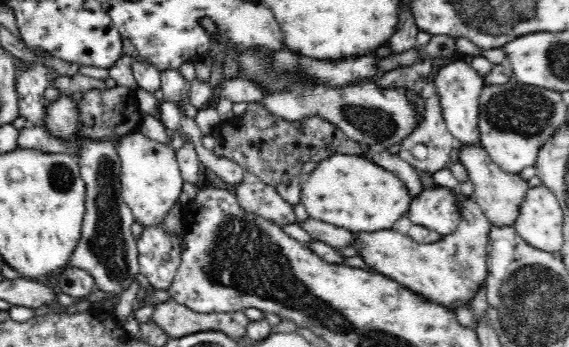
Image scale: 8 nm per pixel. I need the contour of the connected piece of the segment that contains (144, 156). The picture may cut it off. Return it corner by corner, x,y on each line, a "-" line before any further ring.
140,130
123,135
117,146
120,157
121,198
143,226
156,226
170,212
182,192
182,173
171,145
146,137

